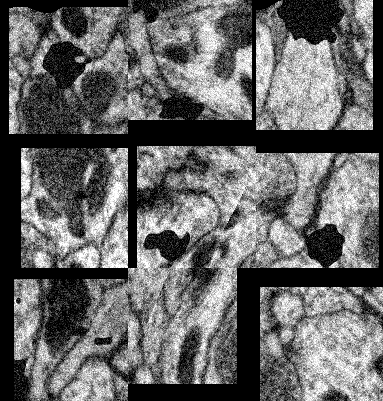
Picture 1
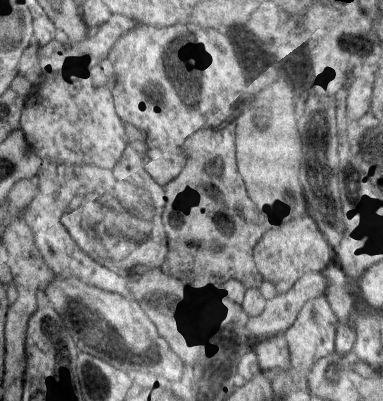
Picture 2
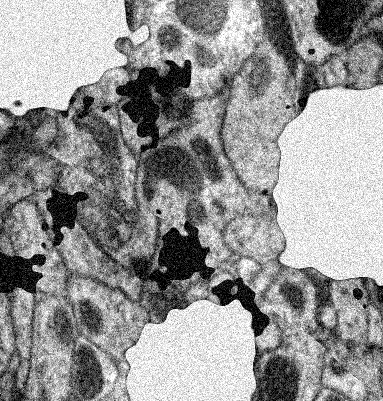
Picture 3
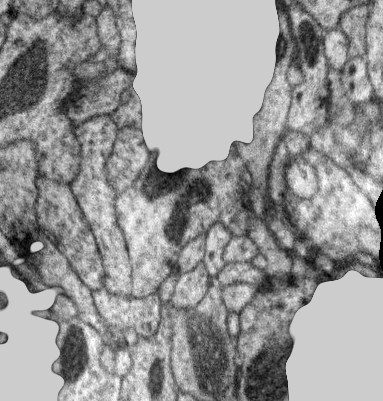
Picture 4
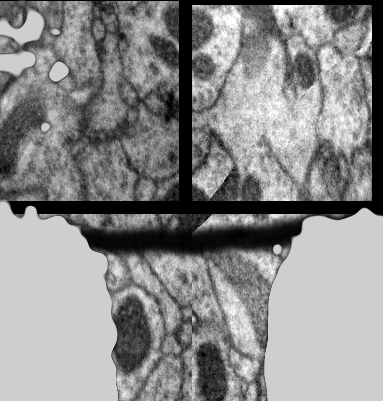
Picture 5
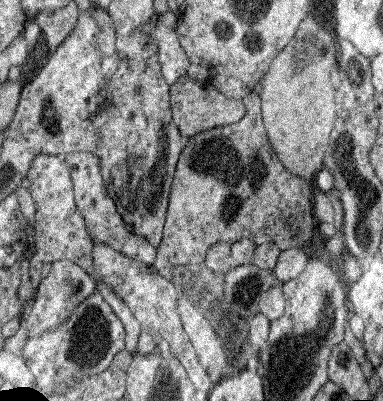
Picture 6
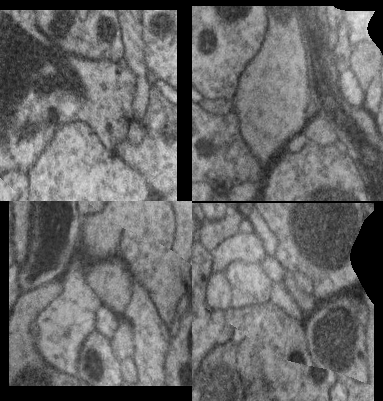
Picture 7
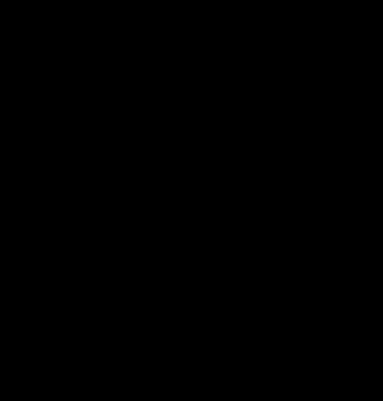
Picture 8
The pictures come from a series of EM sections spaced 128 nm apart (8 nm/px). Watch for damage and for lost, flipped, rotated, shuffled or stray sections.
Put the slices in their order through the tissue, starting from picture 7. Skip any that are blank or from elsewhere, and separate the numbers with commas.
7, 1, 4, 5, 6, 3, 2

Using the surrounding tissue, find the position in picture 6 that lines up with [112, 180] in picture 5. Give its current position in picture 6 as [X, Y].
[154, 133]

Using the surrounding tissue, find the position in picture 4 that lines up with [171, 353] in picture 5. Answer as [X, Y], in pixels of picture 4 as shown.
[106, 375]

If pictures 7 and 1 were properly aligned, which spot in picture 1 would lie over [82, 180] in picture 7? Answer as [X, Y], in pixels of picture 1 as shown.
[144, 229]

